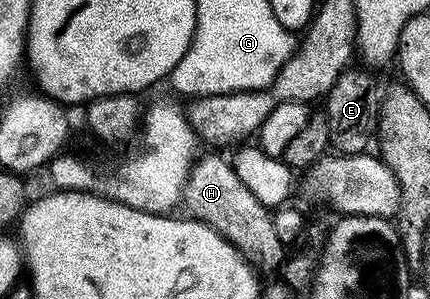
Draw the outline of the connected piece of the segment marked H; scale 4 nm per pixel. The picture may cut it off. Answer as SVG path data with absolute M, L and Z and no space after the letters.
M215 155L198 157L183 190L183 204L193 218L214 228L244 254L261 272L280 271L287 260L286 245L280 242L272 213L238 179L230 161Z

